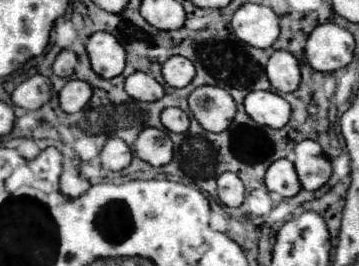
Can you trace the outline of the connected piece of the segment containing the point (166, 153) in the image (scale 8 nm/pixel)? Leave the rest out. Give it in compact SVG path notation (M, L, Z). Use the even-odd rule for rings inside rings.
M146 127L138 135L138 139L134 143L134 151L142 161L146 161L154 167L162 167L162 165L170 163L170 159L172 159L172 141L166 131Z

